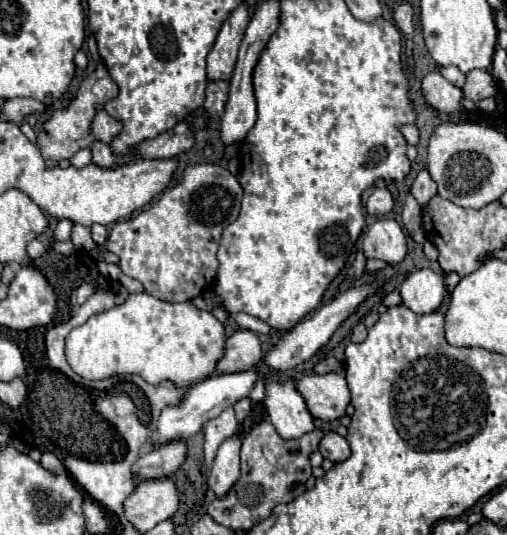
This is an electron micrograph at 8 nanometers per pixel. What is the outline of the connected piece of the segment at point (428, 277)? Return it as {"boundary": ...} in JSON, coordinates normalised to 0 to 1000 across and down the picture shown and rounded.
{"boundary":[[[846,501],[819,505],[815,512],[807,512],[787,542],[795,568],[822,587],[858,583],[878,557],[874,516]]]}

